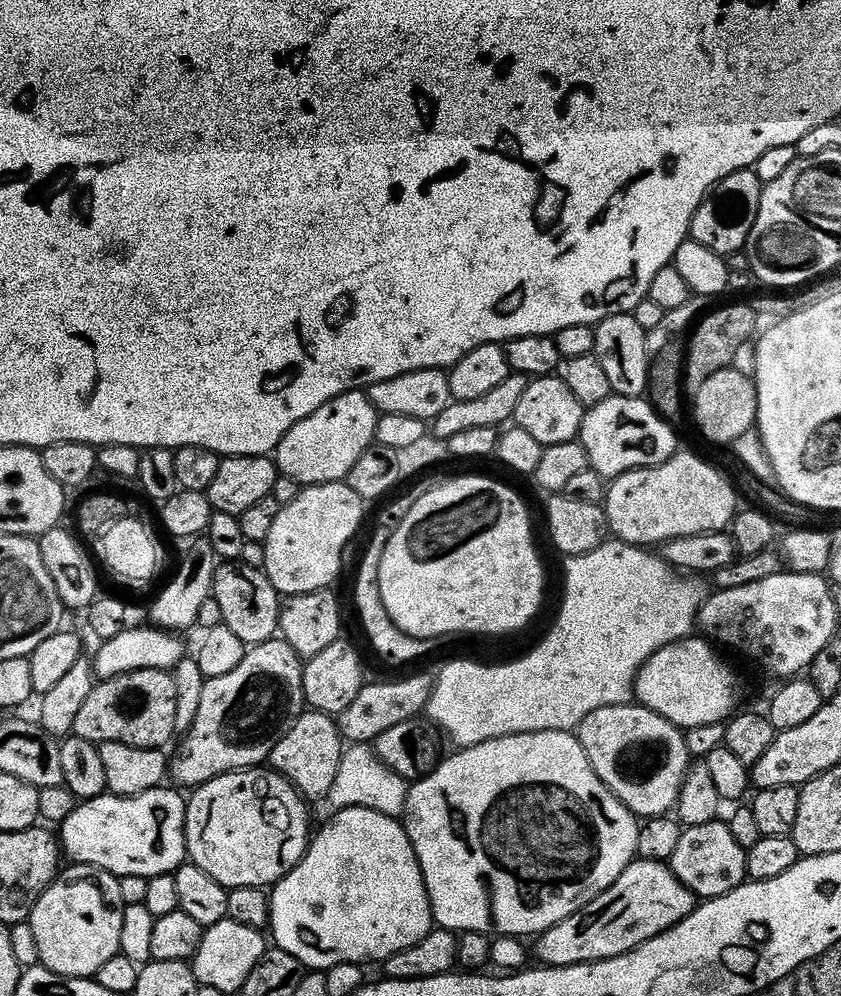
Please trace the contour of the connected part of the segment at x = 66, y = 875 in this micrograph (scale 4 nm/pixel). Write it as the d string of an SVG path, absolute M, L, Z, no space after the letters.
M69 863L36 899L28 914L28 925L30 930L34 930L34 943L38 946L39 963L60 976L95 977L98 966L119 953L123 913L124 903L117 876L93 864Z

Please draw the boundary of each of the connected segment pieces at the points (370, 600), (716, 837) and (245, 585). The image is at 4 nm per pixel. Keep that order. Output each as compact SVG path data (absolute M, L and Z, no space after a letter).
M380 526L377 532L368 540L368 549L356 568L356 581L352 584L352 600L356 603L356 616L360 619L360 628L368 639L368 644L384 660L393 660L396 664L404 664L407 660L416 660L431 650L433 641L423 636L411 636L406 634L386 614L386 606L382 606L382 594L378 590L378 562L382 558L382 550L388 541L389 529Z
M717 818L701 824L690 824L682 827L682 838L678 838L678 847L670 861L672 873L691 890L697 898L724 896L745 883L746 849L738 846L734 834L730 834L730 826L723 819Z
M243 562L217 563L212 579L212 595L222 609L224 624L242 638L246 646L273 639L280 626L281 593L268 581L268 575L259 568Z

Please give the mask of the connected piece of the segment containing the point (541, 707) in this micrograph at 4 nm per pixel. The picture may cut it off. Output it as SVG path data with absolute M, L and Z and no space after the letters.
M606 538L594 550L586 554L569 556L563 561L564 564L564 597L560 600L560 613L556 616L556 621L552 624L552 629L540 640L537 648L529 650L525 656L520 656L517 660L512 660L509 664L475 664L472 660L452 660L449 664L444 664L440 668L440 673L435 673L432 682L432 693L428 696L426 705L426 716L437 729L448 732L450 739L456 743L457 749L469 748L483 740L498 738L499 736L509 736L519 732L541 732L542 730L565 730L575 729L577 724L590 714L590 710L598 710L602 706L611 704L626 704L633 699L634 685L636 683L636 672L646 661L650 659L662 646L673 644L676 640L683 640L693 635L698 624L700 605L706 599L703 579L692 574L685 574L667 564L660 559L655 551L645 550L643 547L628 544L624 540Z

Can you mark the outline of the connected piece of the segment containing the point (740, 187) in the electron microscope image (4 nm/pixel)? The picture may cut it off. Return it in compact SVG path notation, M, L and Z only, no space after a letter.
M755 167L739 168L734 170L734 174L720 177L715 188L694 210L690 218L688 236L694 242L702 242L702 246L707 246L722 257L731 251L743 249L748 241L750 226L754 226L754 218L758 214L761 187Z

